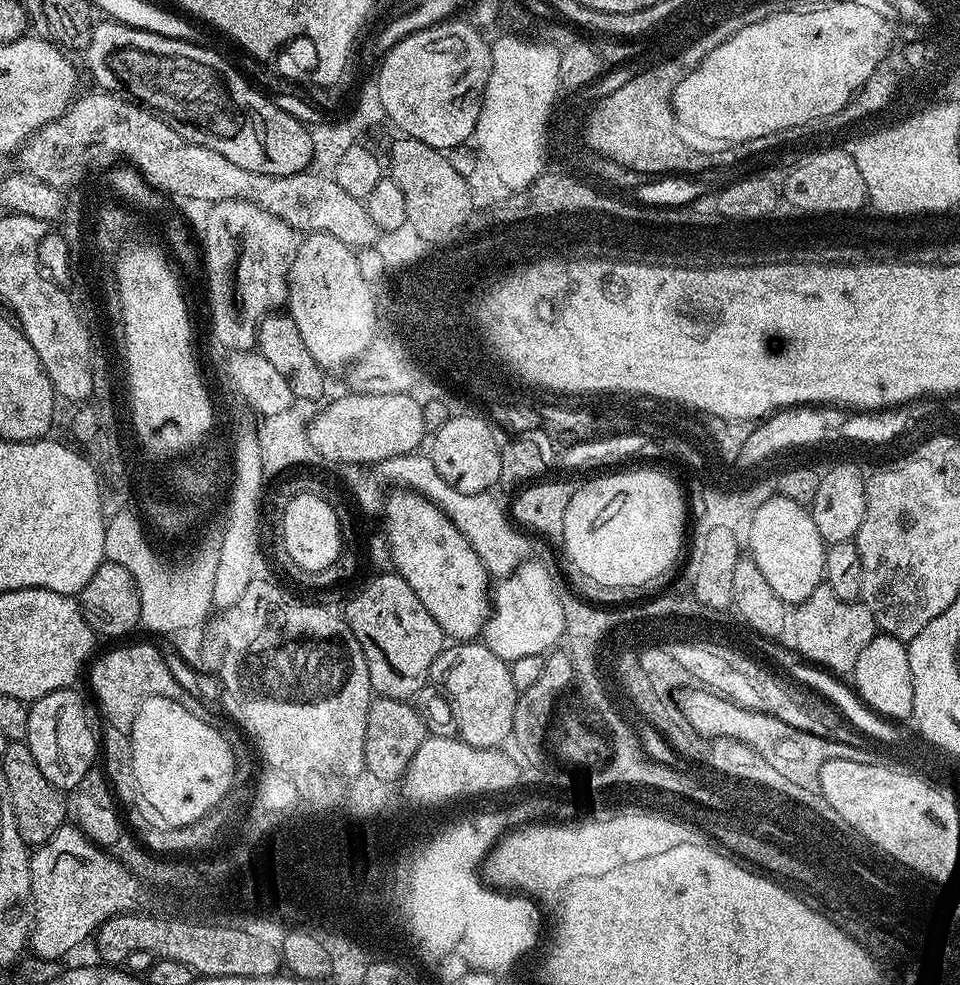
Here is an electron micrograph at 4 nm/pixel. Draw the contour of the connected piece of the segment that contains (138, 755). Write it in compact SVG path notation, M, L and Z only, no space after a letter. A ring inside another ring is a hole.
M155 696L154 698L146 698L138 706L137 718L134 720L131 730L132 753L134 754L134 778L138 782L138 786L142 790L142 798L146 798L151 811L162 822L169 824L170 828L191 828L199 825L200 819L207 815L216 804L222 802L222 798L230 790L235 780L236 764L238 761L237 754L232 753L232 748L228 745L228 740L219 732L216 724L207 724L200 718L194 718L185 707L172 702L170 698L162 698Z

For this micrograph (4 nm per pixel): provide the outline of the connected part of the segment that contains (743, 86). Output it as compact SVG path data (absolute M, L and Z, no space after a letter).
M840 4L840 8L828 8L828 12L811 12L805 16L801 10L783 10L762 22L755 22L746 26L738 34L734 34L728 41L722 43L716 50L707 54L705 60L693 69L680 84L672 102L672 109L676 113L676 120L681 129L692 124L692 128L700 128L697 137L704 132L708 136L724 136L724 140L748 140L748 136L760 136L760 132L772 132L772 128L784 128L784 124L800 124L800 120L812 120L812 116L824 116L824 112L832 112L832 108L840 108L844 100L848 100L848 92L872 72L872 64L880 60L880 52L884 52L884 44L888 44L888 28L884 28L884 20L876 16L876 12L868 12L868 8L856 8L856 4Z

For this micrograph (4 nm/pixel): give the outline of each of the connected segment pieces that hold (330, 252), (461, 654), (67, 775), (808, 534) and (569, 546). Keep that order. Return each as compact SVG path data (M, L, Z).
M321 232L307 233L296 246L296 257L288 275L286 312L297 326L302 340L306 342L311 357L323 370L347 369L362 356L378 331L376 296L364 277L365 269L360 268L356 255L346 242L338 242L338 238Z
M452 642L449 643L438 654L438 658L434 658L434 666L430 666L430 674L428 675L429 681L435 687L439 688L445 696L448 697L450 706L454 710L454 718L456 719L456 731L459 739L463 740L465 744L470 746L478 746L479 748L500 748L503 745L503 740L506 741L512 734L512 723L514 722L514 708L518 695L518 689L514 686L514 678L512 677L512 670L509 661L498 658L498 654L494 654L494 650L490 650L482 642Z
M75 687L54 690L54 694L46 694L46 698L31 701L30 730L27 745L30 754L34 754L34 762L38 762L38 770L46 774L53 789L71 790L86 778L86 774L98 760L98 736L92 733L92 724L88 721L88 708L84 705L84 696L76 692Z
M773 497L758 508L751 523L751 532L751 558L758 562L758 570L762 570L766 582L770 582L774 594L782 598L785 606L800 604L810 598L816 588L821 587L826 545L818 534L818 526L814 526L811 511L805 505L790 502L790 498Z
M640 468L637 472L620 472L624 470L612 470L609 476L600 476L597 480L592 480L589 484L577 487L570 498L570 507L566 509L566 526L564 527L564 538L562 549L566 555L572 559L572 564L588 580L593 580L596 584L601 584L604 588L640 588L643 584L651 582L655 576L660 576L676 559L680 556L680 547L686 544L686 534L684 538L684 496L680 493L680 488L664 472L655 472L652 468Z

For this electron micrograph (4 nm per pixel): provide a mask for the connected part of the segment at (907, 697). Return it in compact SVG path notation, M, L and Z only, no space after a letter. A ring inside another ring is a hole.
M877 634L870 646L858 654L858 662L852 668L851 679L856 679L854 691L872 711L893 722L908 720L914 706L914 682L910 674L910 658L907 643L893 636Z

